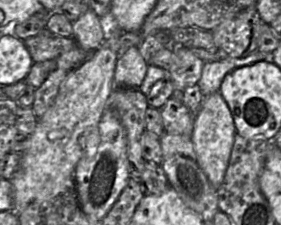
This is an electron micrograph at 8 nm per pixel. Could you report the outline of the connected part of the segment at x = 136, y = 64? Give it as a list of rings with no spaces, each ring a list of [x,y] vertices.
[[[131,47],[117,58],[114,83],[116,87],[138,88],[146,75],[148,63],[137,47]]]

